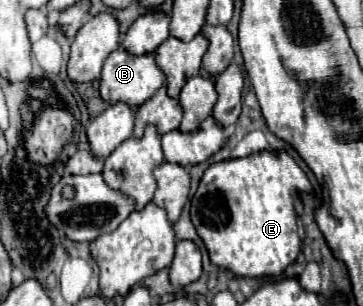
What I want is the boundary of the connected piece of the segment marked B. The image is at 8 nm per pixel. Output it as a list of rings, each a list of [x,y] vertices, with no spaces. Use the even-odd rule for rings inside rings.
[[[117,48],[103,64],[103,74],[101,74],[101,96],[109,102],[127,102],[129,106],[137,108],[141,106],[147,98],[151,98],[157,88],[161,88],[165,82],[165,72],[157,66],[153,54],[131,54],[125,48]]]

